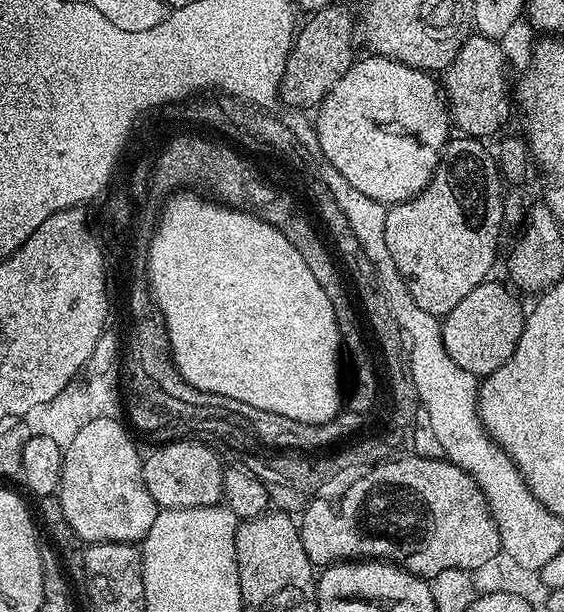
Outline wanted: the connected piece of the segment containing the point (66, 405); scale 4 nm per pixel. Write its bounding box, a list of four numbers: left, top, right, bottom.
[21,327,123,449]

